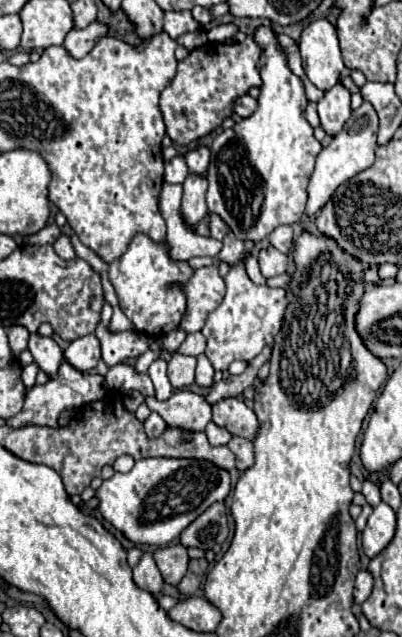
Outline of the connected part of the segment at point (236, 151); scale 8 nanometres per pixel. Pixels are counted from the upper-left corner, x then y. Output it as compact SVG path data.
M261 25L255 29L253 39L261 49L257 69L263 79L257 109L251 117L237 121L213 139L207 207L231 227L237 239L257 243L275 227L293 225L301 219L307 203L307 183L321 143L315 141L313 127L305 119L309 99L303 81L289 69L277 33Z

